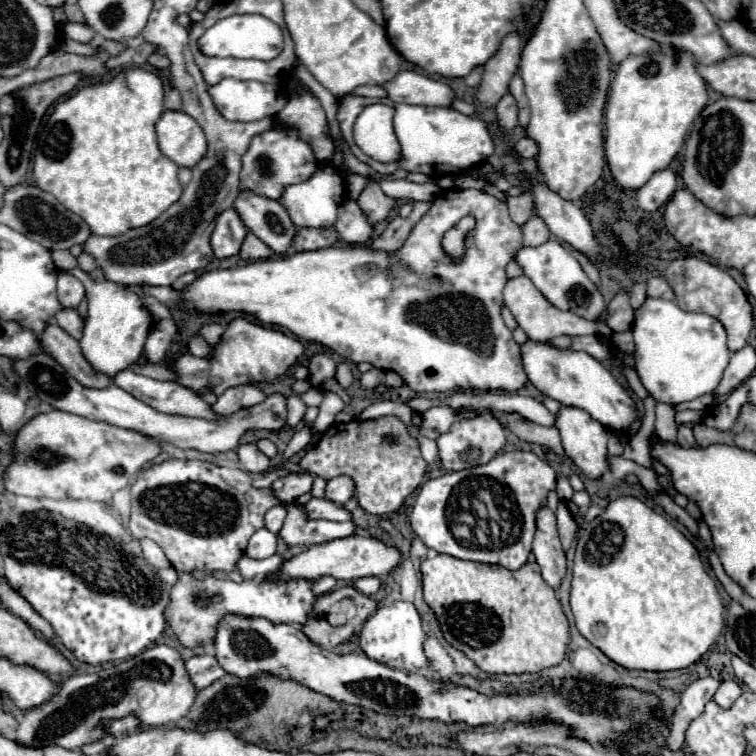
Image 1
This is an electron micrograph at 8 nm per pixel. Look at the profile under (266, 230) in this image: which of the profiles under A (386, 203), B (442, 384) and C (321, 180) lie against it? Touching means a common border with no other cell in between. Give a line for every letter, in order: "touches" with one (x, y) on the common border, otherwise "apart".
A: apart
B: touches (282, 255)
C: touches (288, 214)

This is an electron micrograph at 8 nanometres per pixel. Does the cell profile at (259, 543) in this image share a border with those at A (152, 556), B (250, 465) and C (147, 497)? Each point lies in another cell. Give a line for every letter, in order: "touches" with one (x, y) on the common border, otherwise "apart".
A: apart
B: apart
C: touches (250, 538)

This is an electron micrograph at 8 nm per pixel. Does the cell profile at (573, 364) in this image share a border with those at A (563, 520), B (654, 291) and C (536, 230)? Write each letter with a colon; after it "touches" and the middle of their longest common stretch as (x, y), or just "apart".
A: apart
B: apart
C: apart

